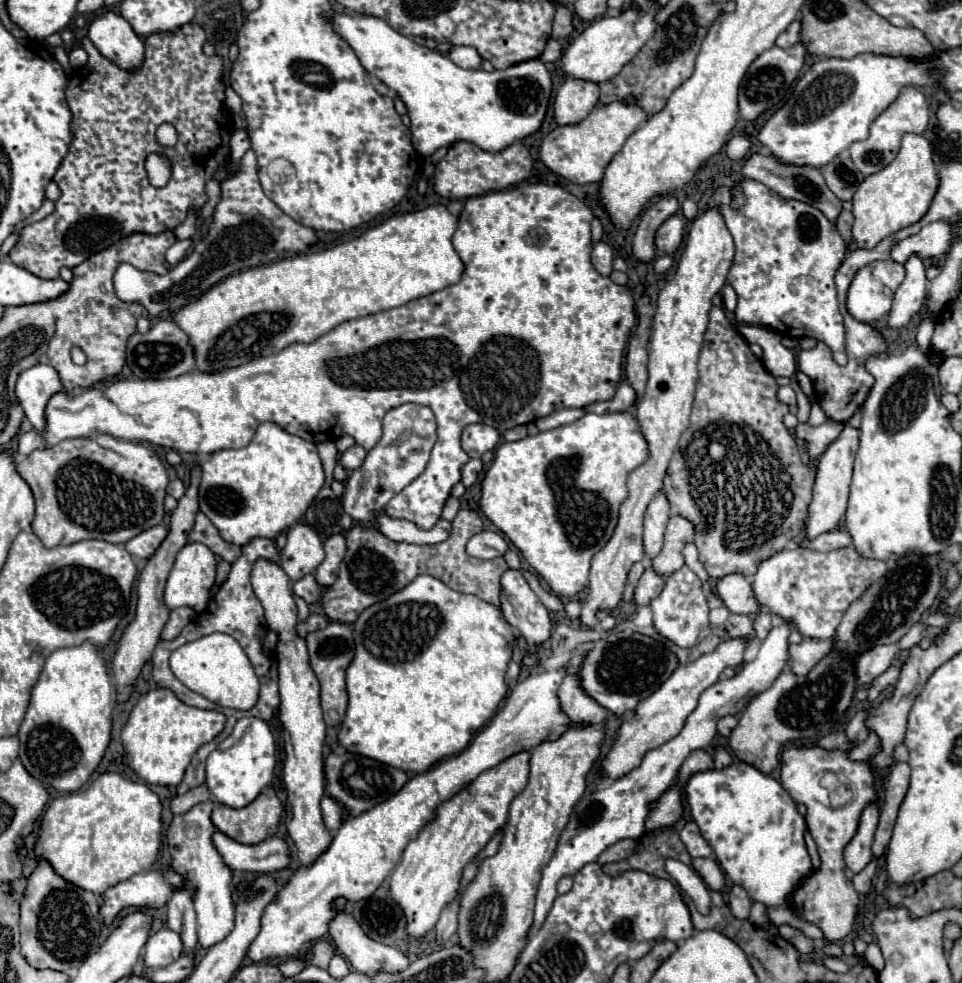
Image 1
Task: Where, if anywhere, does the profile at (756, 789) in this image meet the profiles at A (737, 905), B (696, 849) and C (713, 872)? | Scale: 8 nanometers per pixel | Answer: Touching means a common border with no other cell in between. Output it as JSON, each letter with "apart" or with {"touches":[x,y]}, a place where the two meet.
{"A":{"touches":[745,891]},"B":{"touches":[703,836]},"C":{"touches":[719,866]}}

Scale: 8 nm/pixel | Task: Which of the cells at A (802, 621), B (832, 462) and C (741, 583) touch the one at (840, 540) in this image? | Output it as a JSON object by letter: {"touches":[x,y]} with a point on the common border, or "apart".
{"A":{"touches":[822,551]},"B":{"touches":[821,534]},"C":"apart"}

